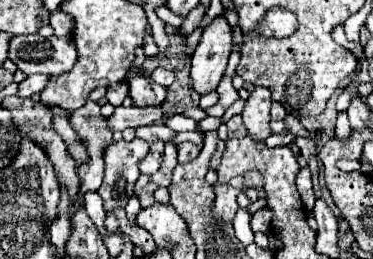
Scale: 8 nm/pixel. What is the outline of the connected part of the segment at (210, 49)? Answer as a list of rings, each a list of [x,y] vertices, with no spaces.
[[[217,16],[203,32],[201,42],[191,58],[191,86],[197,94],[217,90],[231,54],[231,26],[223,16]]]

